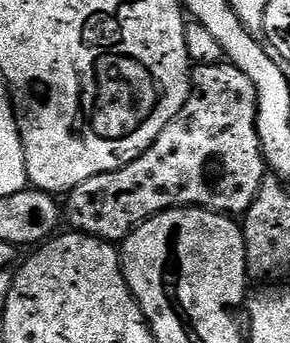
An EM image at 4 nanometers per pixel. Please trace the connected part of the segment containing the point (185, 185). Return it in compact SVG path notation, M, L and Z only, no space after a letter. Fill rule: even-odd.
M228 60L206 66L197 64L191 70L187 104L183 104L167 128L159 132L155 144L151 144L151 148L131 164L115 172L91 176L91 180L83 180L83 184L68 191L66 202L63 202L63 218L73 225L70 227L74 231L120 244L147 219L179 206L200 206L202 210L230 216L244 215L266 177L267 167L257 131L257 93L251 80Z

